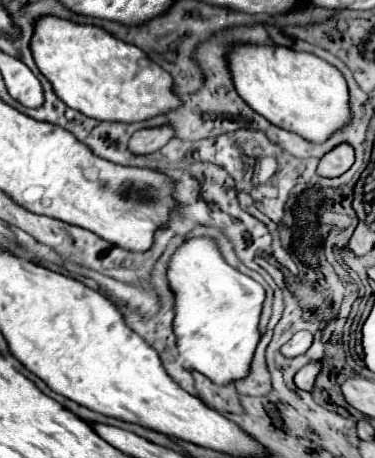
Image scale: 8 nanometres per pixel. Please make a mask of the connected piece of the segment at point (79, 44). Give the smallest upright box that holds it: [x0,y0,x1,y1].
[30,16,182,124]

